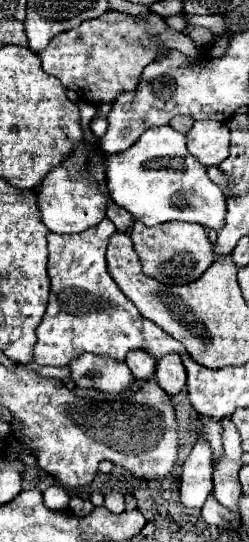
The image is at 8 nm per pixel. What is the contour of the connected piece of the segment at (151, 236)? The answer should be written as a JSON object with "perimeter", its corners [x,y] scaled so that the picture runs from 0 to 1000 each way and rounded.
{"perimeter":[[[538,410],[522,439],[538,446],[538,461],[570,483],[570,498],[586,502],[586,509],[610,509],[667,528],[779,520],[827,502],[827,494],[859,483],[867,472],[851,465],[851,446],[835,443],[835,432],[803,413],[667,410],[594,421],[586,413]]]}

